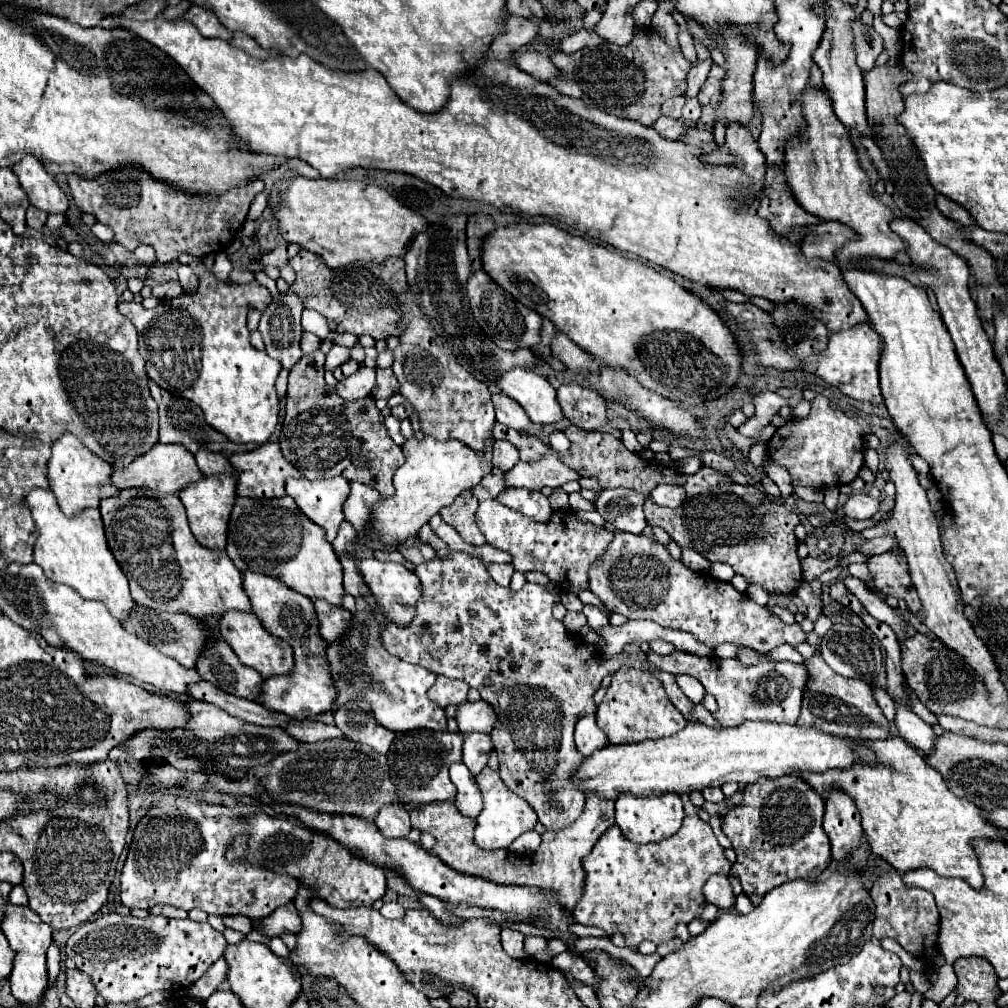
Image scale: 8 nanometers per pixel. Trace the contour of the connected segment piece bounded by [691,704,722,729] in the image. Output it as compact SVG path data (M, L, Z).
M697 704L691 712L691 715L702 723L705 723L705 725L715 727L716 729L722 728L722 726L715 721L712 713L710 713L702 704Z

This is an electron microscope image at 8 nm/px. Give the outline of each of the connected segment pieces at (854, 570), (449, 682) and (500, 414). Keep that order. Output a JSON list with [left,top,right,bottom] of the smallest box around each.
[[847,563,873,583],[429,675,469,707],[493,393,533,433]]

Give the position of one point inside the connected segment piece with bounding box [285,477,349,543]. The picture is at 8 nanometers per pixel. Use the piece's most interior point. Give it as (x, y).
(321, 500)

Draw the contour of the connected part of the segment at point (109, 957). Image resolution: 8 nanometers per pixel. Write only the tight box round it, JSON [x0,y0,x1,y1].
[65,913,227,1003]

